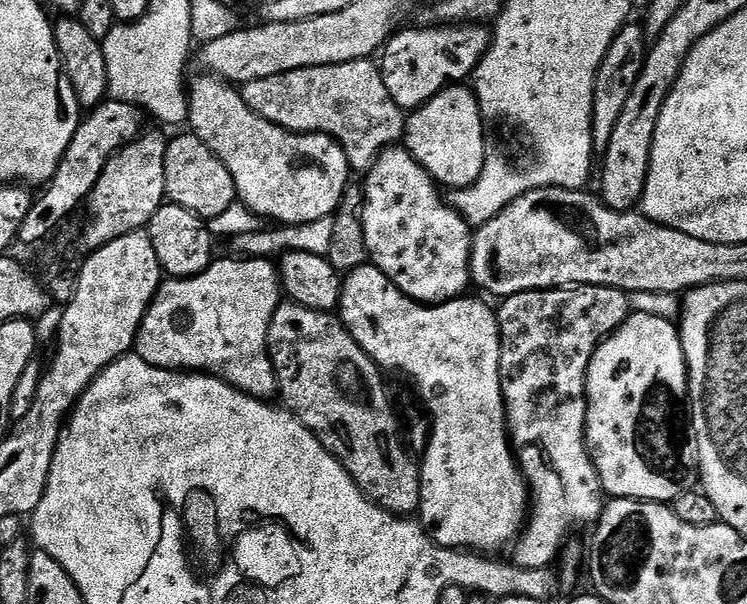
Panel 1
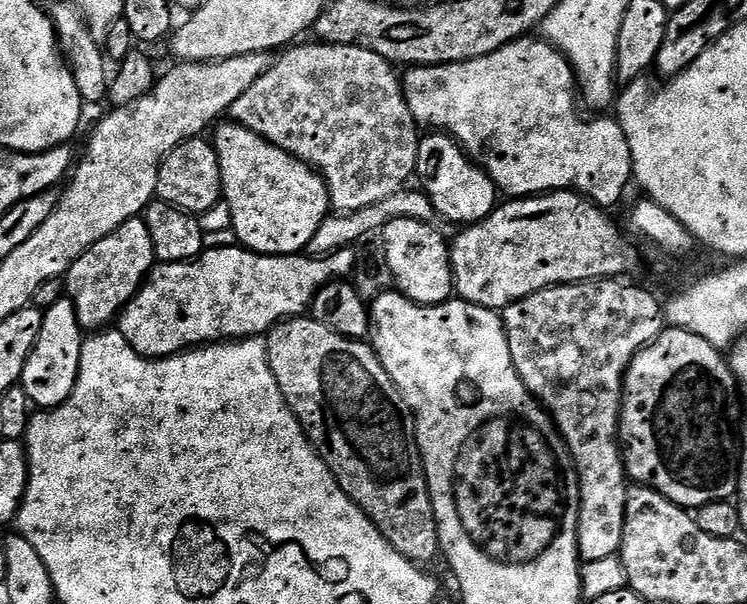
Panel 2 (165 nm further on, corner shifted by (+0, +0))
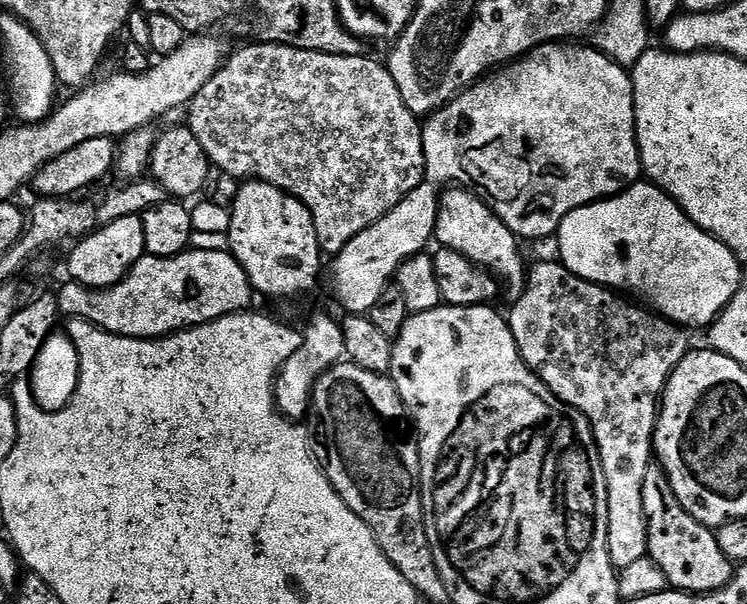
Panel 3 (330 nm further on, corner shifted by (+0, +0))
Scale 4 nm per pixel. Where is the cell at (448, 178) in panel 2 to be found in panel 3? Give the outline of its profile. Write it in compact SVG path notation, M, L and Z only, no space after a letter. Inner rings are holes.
M448 186L439 193L434 240L439 247L462 254L471 264L484 269L497 281L505 280L516 289L525 283L526 264L524 268L524 260L520 257L521 241L500 221L498 214L490 210L486 201L478 199L467 188Z

